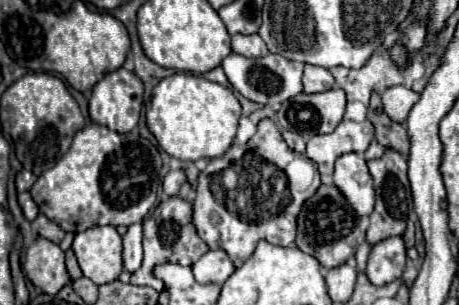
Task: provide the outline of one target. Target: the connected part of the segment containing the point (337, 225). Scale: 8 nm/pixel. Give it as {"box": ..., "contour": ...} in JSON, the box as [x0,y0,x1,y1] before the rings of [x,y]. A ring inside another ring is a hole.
{"box":[296,184,360,268],"contour":[[[322,184],[318,192],[310,200],[306,200],[298,214],[296,246],[302,252],[312,254],[324,268],[334,268],[354,258],[358,248],[356,238],[360,238],[358,214],[354,212],[354,208],[350,208],[350,204],[346,204],[346,198],[342,196],[342,192],[338,192],[336,186]]]}

